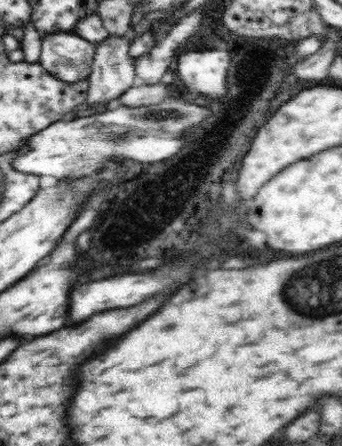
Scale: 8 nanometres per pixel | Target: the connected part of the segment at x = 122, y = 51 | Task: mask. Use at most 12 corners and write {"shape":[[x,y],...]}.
{"shape":[[125,38],[96,46],[86,102],[107,111],[135,80]]}

